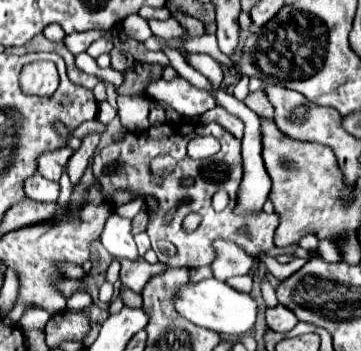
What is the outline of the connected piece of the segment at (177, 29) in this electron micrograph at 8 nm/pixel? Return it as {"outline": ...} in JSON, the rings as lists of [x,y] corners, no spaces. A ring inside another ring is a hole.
{"outline":[[[173,17],[165,21],[151,19],[148,24],[155,35],[165,39],[181,37],[184,33],[184,28]]]}

